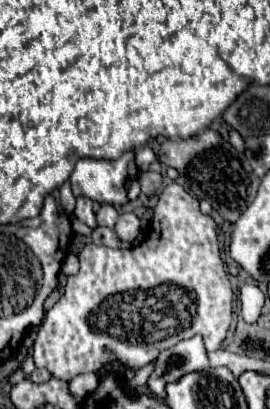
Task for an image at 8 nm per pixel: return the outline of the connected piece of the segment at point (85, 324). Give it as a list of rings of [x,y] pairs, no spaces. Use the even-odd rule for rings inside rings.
[[[171,182],[161,192],[157,206],[153,208],[151,230],[141,244],[129,250],[111,250],[105,246],[87,244],[79,252],[79,260],[79,272],[67,278],[65,294],[41,322],[33,346],[37,368],[47,368],[55,378],[69,382],[83,372],[101,372],[111,362],[129,364],[129,368],[139,370],[153,362],[161,350],[167,350],[197,334],[203,336],[207,350],[221,348],[231,324],[231,282],[221,260],[213,218],[203,216],[199,212],[199,200],[185,192],[185,188],[177,182]]]

